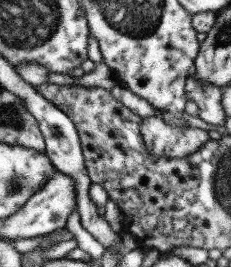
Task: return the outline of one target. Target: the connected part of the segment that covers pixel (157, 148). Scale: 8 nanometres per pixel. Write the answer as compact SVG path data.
M159 116L142 118L140 132L147 152L155 158L185 158L209 139L207 130L173 127Z

